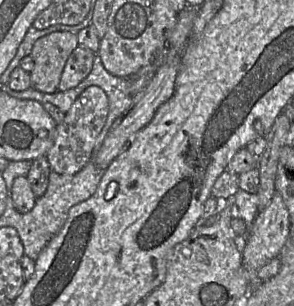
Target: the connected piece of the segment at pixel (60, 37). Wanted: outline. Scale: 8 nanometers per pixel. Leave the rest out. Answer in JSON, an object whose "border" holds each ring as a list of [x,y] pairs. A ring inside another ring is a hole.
{"border":[[[68,31],[53,32],[36,40],[30,54],[34,61],[31,88],[43,93],[59,91],[66,61],[77,46],[77,34]]]}

